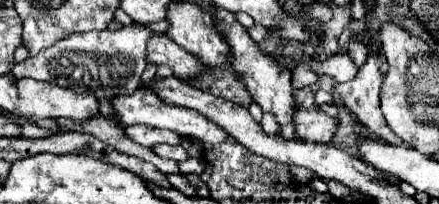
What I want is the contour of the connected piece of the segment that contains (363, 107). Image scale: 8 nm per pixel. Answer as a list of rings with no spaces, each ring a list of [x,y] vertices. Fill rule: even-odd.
[[[368,53],[366,63],[360,67],[358,75],[336,87],[336,95],[342,99],[344,105],[352,109],[354,115],[368,127],[370,133],[378,135],[384,141],[390,141],[392,145],[404,145],[392,129],[386,125],[386,119],[380,111],[380,85],[384,81],[380,73],[380,65],[386,61],[382,53]]]

